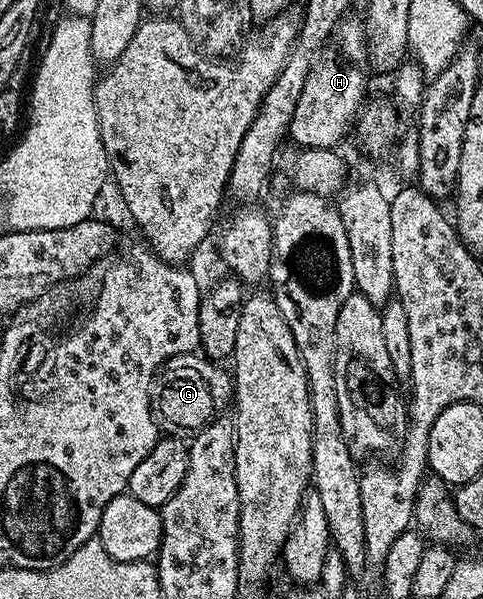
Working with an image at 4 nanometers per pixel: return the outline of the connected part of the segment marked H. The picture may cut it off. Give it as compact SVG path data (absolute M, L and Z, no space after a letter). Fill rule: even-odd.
M345 16L342 18L341 22L338 23L333 29L333 35L329 37L328 42L325 44L324 50L321 51L320 58L314 62L311 72L307 76L307 84L303 86L303 92L299 96L299 104L295 104L295 116L291 116L291 124L289 125L288 137L290 139L294 138L298 142L298 147L308 148L311 150L331 150L334 149L338 144L336 142L341 142L345 138L345 133L350 133L351 127L356 123L362 109L363 103L366 101L365 98L365 69L370 69L371 66L371 46L367 41L367 31L365 29L364 21L360 17L351 18L352 16Z

